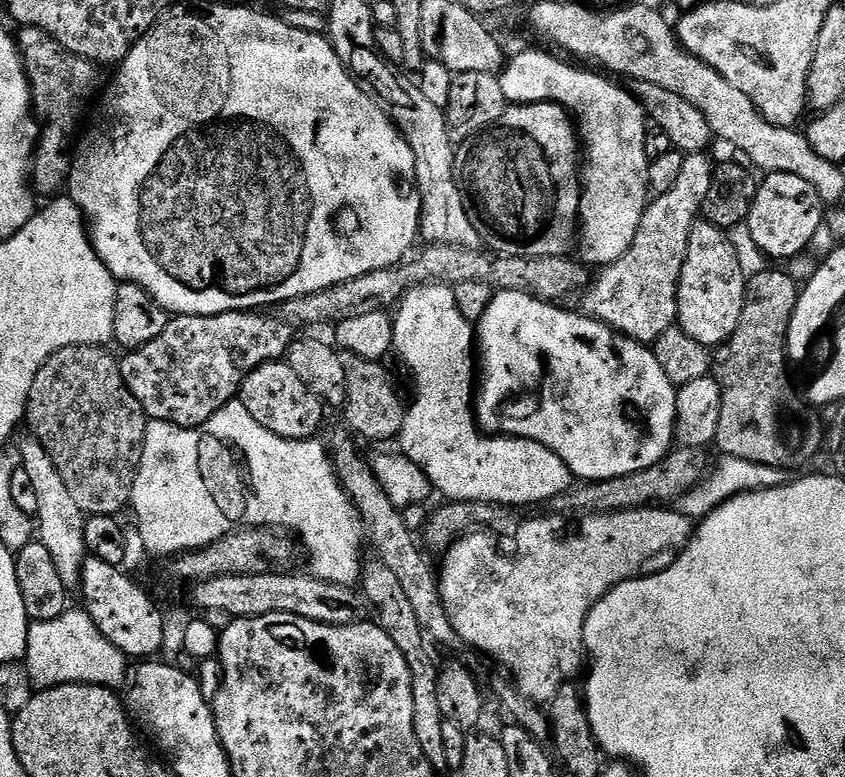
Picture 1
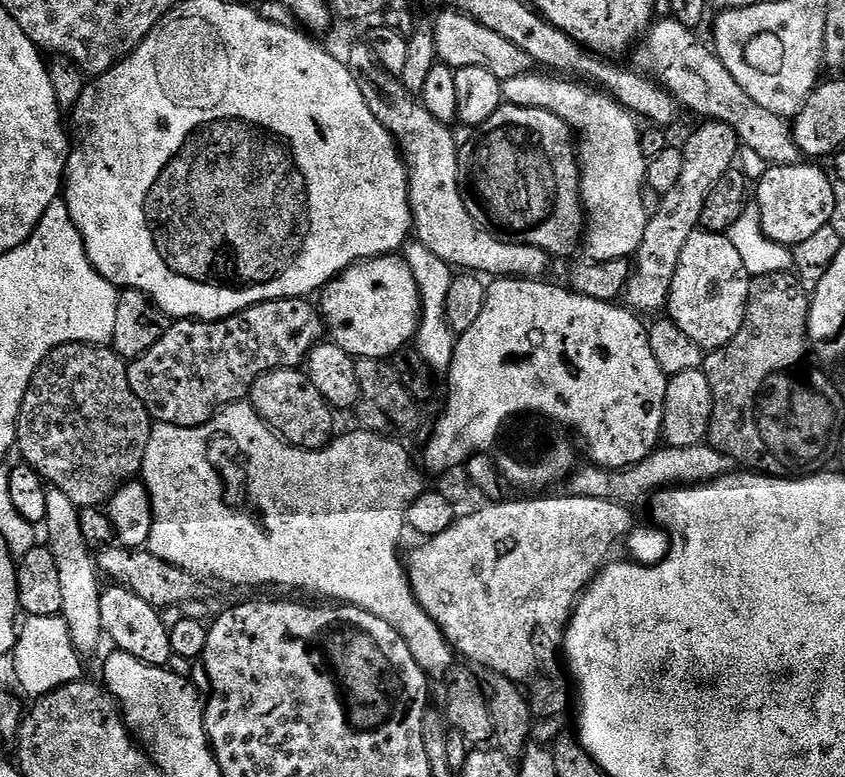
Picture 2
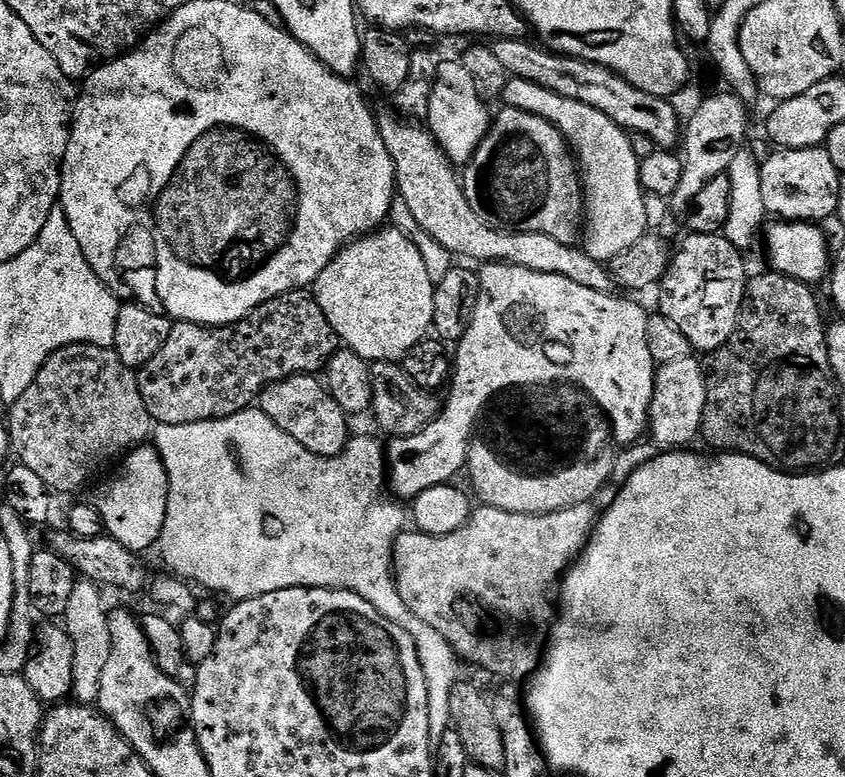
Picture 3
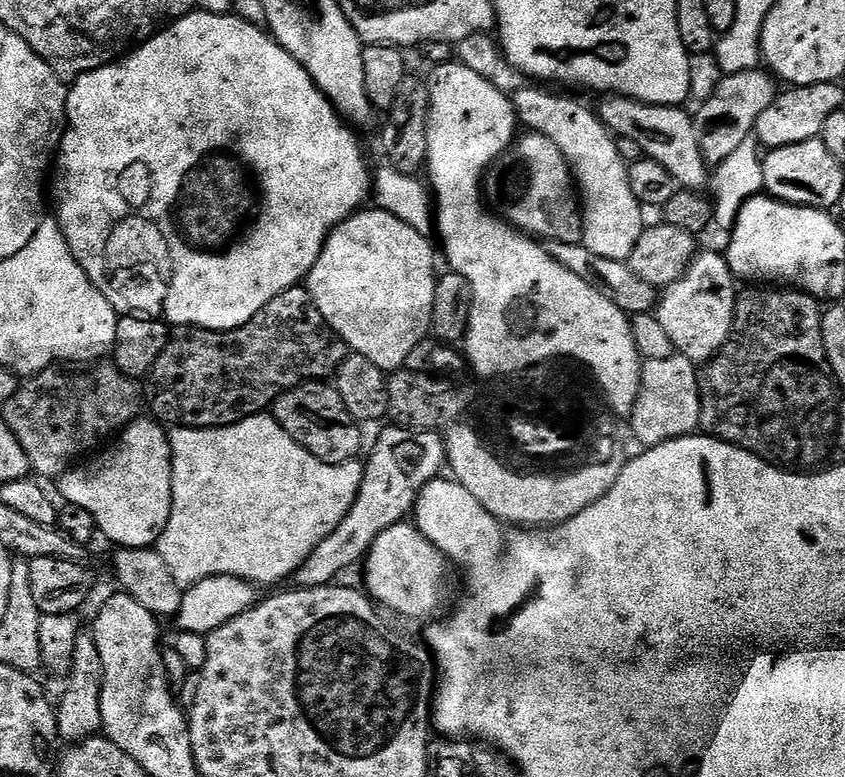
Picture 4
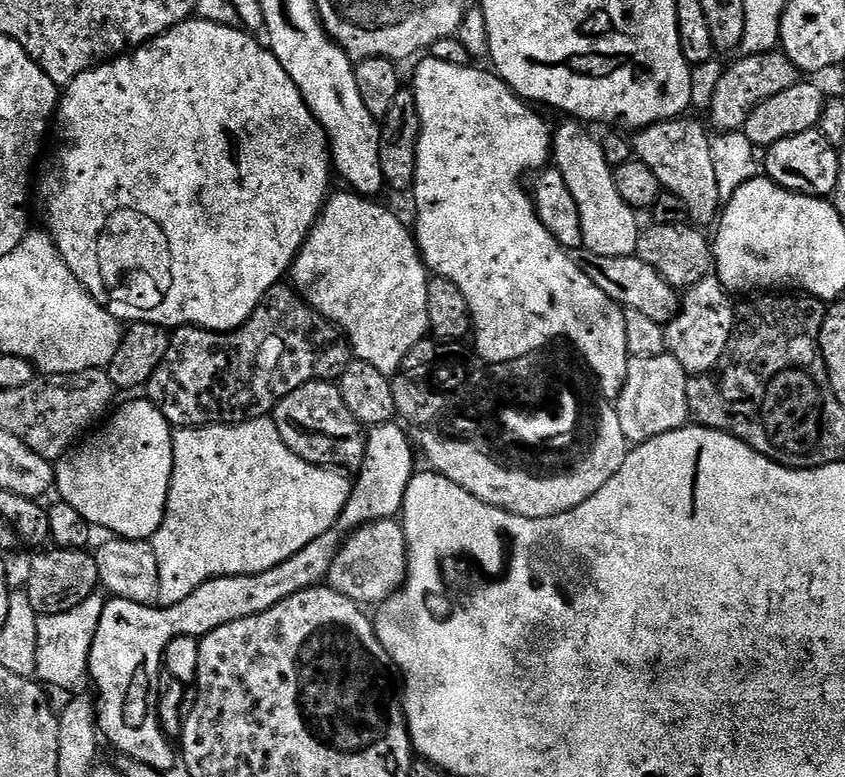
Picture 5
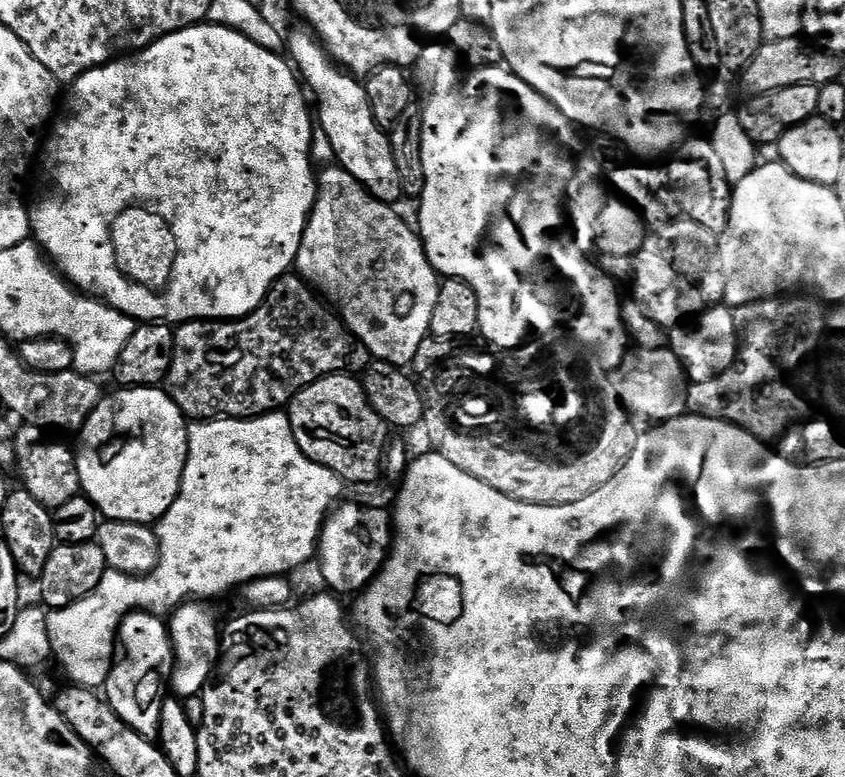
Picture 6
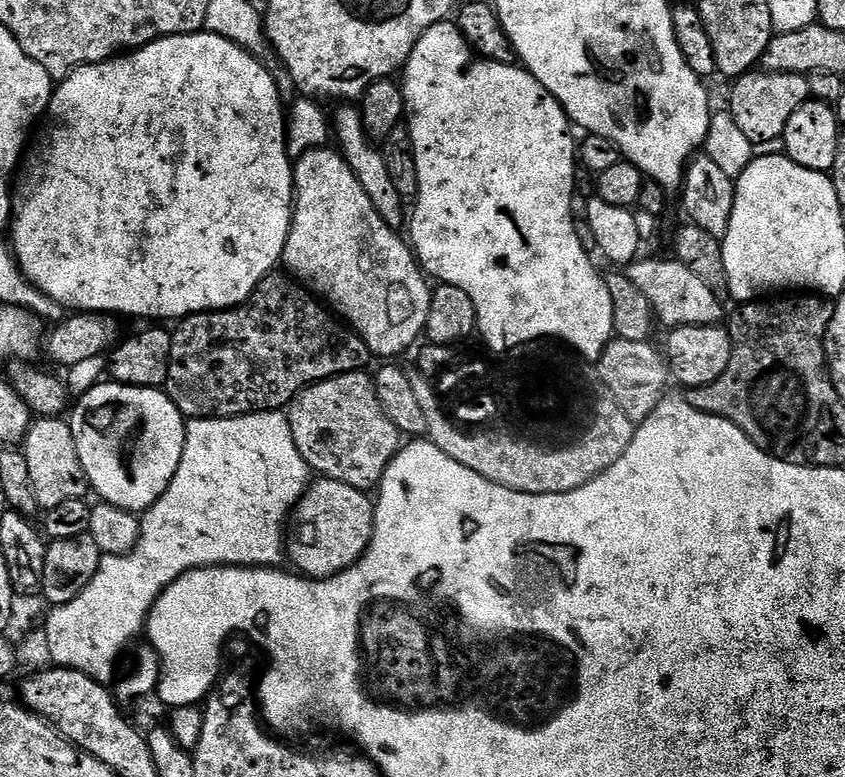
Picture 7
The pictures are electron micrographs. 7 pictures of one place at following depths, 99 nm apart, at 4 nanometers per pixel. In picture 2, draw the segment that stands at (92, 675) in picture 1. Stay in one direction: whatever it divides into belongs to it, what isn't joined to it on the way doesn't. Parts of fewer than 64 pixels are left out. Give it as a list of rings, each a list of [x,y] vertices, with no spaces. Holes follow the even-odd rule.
[[[28,616],[24,621],[19,625],[16,646],[11,651],[18,674],[19,691],[24,691],[31,698],[39,698],[67,684],[77,683],[83,677],[80,675],[84,672],[84,660],[71,641],[70,630],[63,617]]]

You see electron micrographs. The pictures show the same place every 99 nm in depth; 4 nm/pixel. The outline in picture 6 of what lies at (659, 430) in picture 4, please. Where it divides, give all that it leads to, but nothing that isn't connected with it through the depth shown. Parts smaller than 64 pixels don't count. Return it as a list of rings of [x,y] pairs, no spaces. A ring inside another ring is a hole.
[[[671,347],[629,351],[619,368],[615,369],[614,376],[616,376],[615,399],[619,400],[628,415],[637,421],[649,420],[647,423],[655,426],[685,415],[689,381],[684,375],[684,367],[680,365],[679,358],[672,353]]]

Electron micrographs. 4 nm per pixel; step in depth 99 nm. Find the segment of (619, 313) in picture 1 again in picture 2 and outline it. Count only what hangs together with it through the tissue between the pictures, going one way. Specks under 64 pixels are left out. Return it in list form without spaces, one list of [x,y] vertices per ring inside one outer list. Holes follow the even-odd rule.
[[[704,120],[701,128],[682,144],[682,174],[674,190],[659,197],[660,209],[653,211],[648,217],[646,234],[642,238],[642,246],[634,257],[634,271],[628,277],[623,299],[627,307],[637,314],[644,312],[663,313],[668,306],[668,295],[674,274],[678,270],[678,258],[682,258],[682,246],[686,246],[686,238],[690,238],[700,228],[702,206],[706,206],[706,197],[710,190],[726,170],[736,163],[736,151],[742,145],[736,138],[736,132],[717,120]]]

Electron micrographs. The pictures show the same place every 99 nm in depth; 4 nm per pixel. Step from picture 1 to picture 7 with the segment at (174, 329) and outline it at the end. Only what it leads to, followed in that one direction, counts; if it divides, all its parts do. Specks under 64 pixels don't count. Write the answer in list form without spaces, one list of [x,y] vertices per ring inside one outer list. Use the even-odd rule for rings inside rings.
[[[270,274],[259,286],[256,287],[252,297],[244,301],[237,308],[225,308],[222,312],[200,312],[196,316],[185,316],[179,321],[178,327],[172,332],[172,349],[170,350],[170,370],[166,391],[172,401],[178,406],[178,410],[186,418],[198,420],[211,420],[213,418],[227,418],[230,416],[249,416],[251,412],[279,412],[287,409],[287,404],[295,396],[299,397],[305,388],[317,384],[323,380],[329,380],[335,376],[341,376],[347,372],[359,372],[367,369],[368,360],[373,359],[372,351],[366,346],[366,342],[352,331],[347,324],[341,322],[307,287],[301,286],[291,275],[276,276]]]

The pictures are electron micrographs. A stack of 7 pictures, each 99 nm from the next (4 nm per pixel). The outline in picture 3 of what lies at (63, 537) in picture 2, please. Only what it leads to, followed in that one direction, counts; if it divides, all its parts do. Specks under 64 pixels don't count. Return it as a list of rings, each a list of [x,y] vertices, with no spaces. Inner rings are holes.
[[[81,579],[73,588],[68,608],[62,617],[62,624],[71,640],[74,652],[74,670],[72,671],[73,701],[88,707],[97,705],[104,667],[111,649],[111,634],[109,630],[109,611],[104,606],[103,591],[92,581]]]

